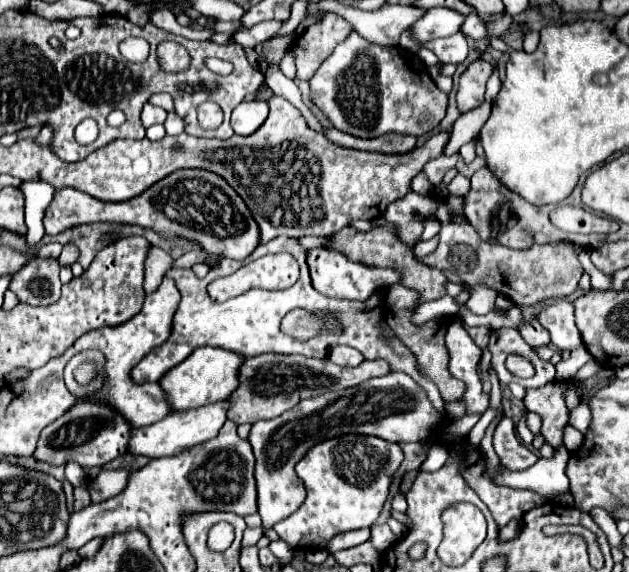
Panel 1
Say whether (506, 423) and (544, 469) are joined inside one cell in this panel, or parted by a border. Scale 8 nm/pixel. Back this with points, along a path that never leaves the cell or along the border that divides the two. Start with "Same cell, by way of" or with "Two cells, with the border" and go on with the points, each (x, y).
Two cells, with the border (501, 416), (500, 422), (493, 432), (493, 448), (495, 448), (495, 452), (501, 459), (501, 462), (511, 470), (523, 471), (534, 466), (538, 459)

